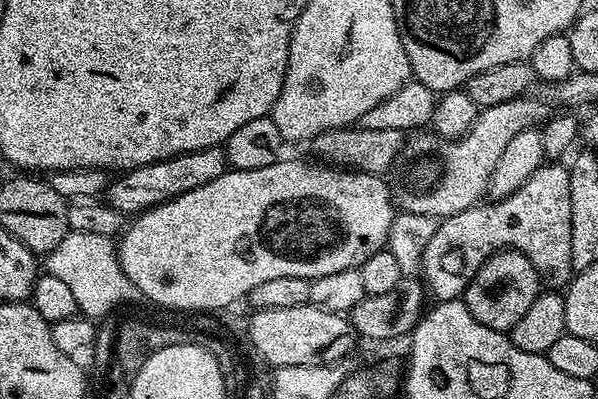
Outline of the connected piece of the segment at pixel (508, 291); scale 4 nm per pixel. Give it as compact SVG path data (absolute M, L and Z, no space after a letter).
M504 250L495 252L483 263L481 270L477 270L477 274L463 291L461 299L466 304L469 314L473 314L473 318L477 318L481 326L510 333L511 328L517 326L520 318L529 311L529 306L533 306L540 291L541 277L533 262L529 262L529 258L525 258L523 252Z

